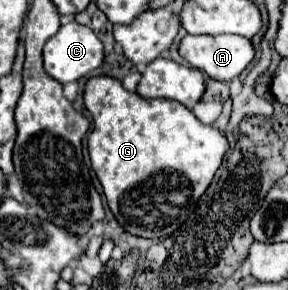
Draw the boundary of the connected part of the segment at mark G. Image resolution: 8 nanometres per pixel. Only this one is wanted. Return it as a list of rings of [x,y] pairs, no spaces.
[[[106,75],[88,79],[84,89],[84,105],[94,123],[88,135],[92,169],[102,183],[108,207],[116,221],[124,227],[126,233],[144,239],[156,239],[174,233],[196,209],[198,199],[212,183],[212,177],[222,165],[222,159],[230,147],[228,139],[220,129],[200,123],[182,103],[166,99],[148,101],[138,93],[126,91],[118,79]]]

